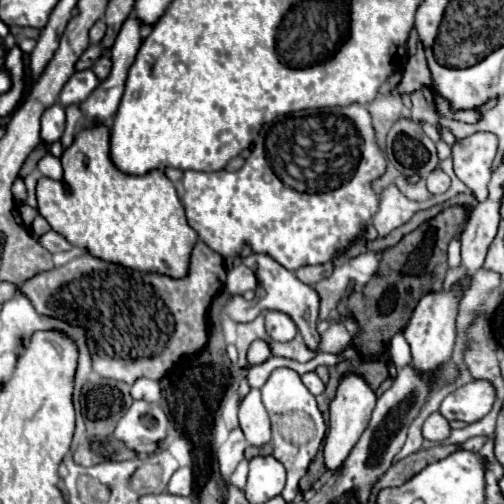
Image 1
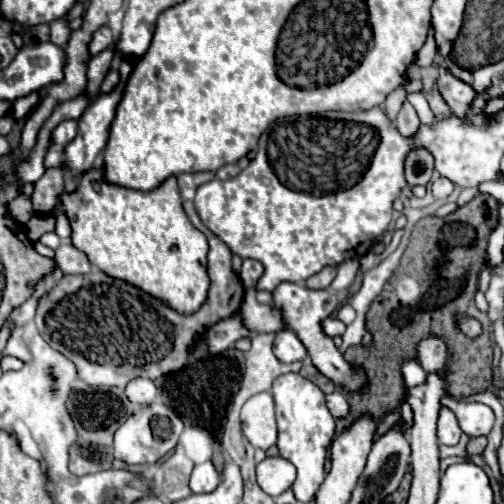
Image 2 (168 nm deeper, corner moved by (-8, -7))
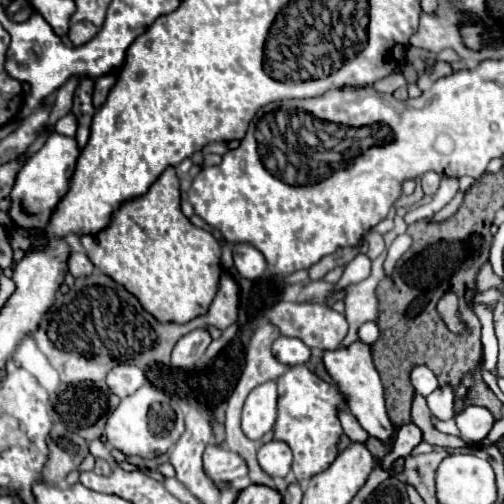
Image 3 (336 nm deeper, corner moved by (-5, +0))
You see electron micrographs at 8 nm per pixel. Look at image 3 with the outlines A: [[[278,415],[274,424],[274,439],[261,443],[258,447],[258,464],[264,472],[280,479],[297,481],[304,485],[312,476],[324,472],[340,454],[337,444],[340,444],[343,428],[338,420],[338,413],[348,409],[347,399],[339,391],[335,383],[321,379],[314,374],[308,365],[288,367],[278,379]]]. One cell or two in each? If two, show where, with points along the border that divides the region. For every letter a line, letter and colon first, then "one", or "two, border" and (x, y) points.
A: two, border (274, 439), (281, 439), (291, 450), (291, 477)

